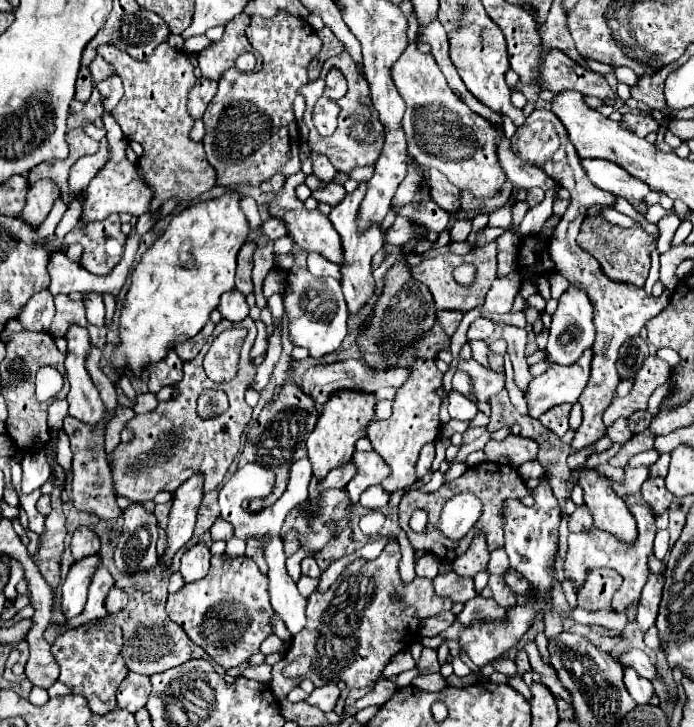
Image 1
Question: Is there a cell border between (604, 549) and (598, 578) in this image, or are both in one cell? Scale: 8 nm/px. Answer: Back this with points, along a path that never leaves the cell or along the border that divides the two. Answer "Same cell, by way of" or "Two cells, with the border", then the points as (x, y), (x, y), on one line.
Two cells, with the border (577, 588), (580, 588), (582, 583), (584, 583), (589, 570), (595, 568), (614, 570), (621, 575), (623, 583), (613, 596), (612, 603)

